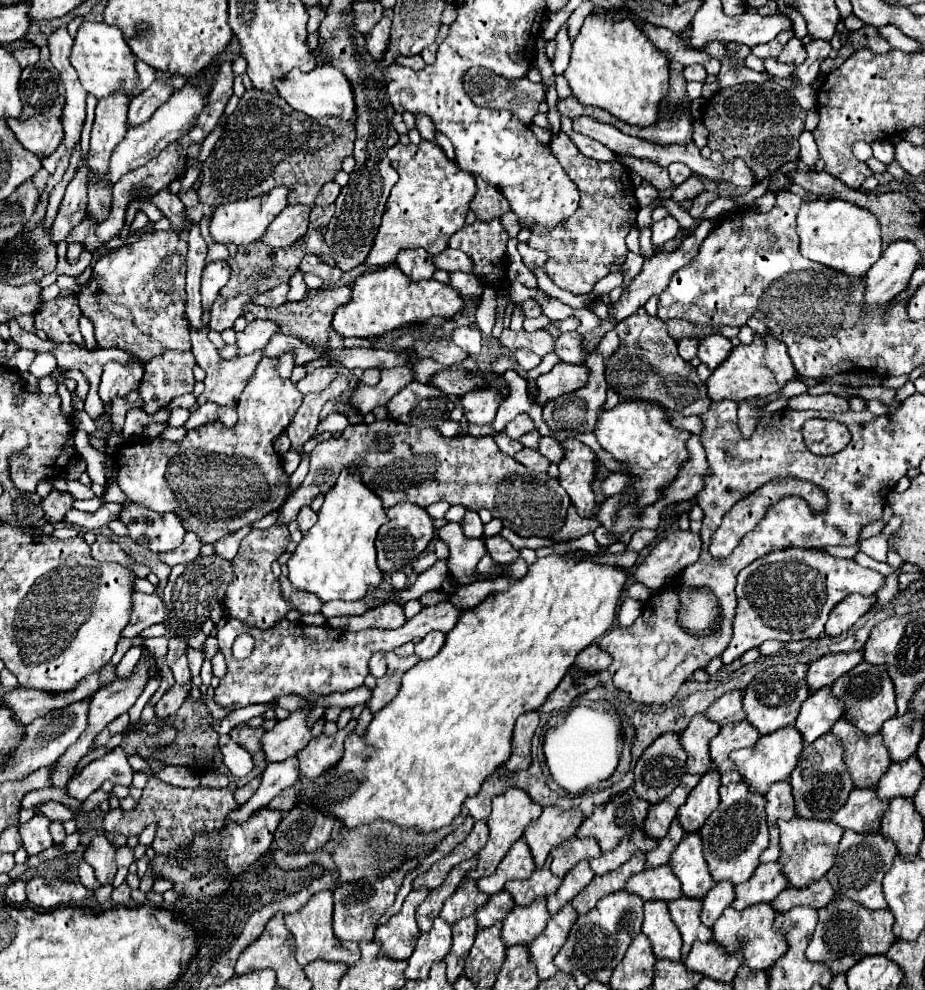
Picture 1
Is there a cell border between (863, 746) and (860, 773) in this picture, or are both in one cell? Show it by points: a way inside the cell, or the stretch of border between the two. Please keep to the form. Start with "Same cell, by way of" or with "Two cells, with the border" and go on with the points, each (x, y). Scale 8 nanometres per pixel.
Same cell, by way of (855, 760)

